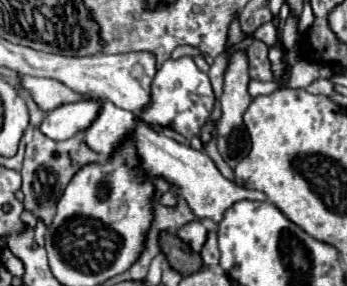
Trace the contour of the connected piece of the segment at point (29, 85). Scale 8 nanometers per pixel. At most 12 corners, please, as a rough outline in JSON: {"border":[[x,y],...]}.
{"border":[[19,76],[19,84],[45,110],[81,100],[59,80]]}

